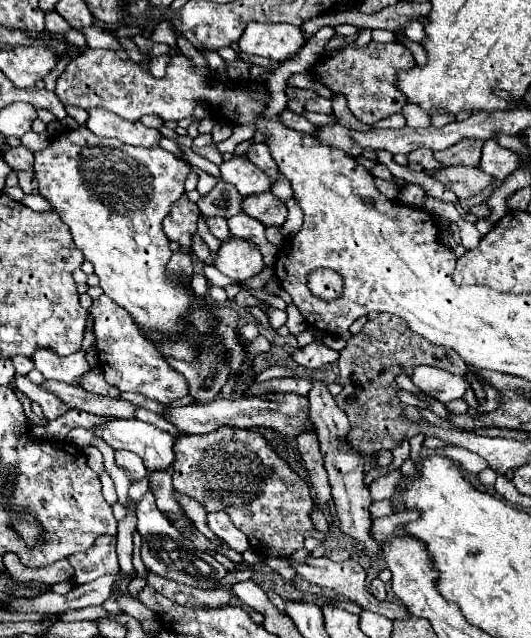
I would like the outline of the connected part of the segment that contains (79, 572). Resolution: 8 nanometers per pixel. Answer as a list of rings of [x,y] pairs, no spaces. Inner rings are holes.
[[[97,537],[97,541],[83,553],[73,553],[73,557],[67,557],[71,567],[75,569],[73,581],[77,585],[95,581],[103,575],[117,575],[119,563],[115,553],[117,537]]]

